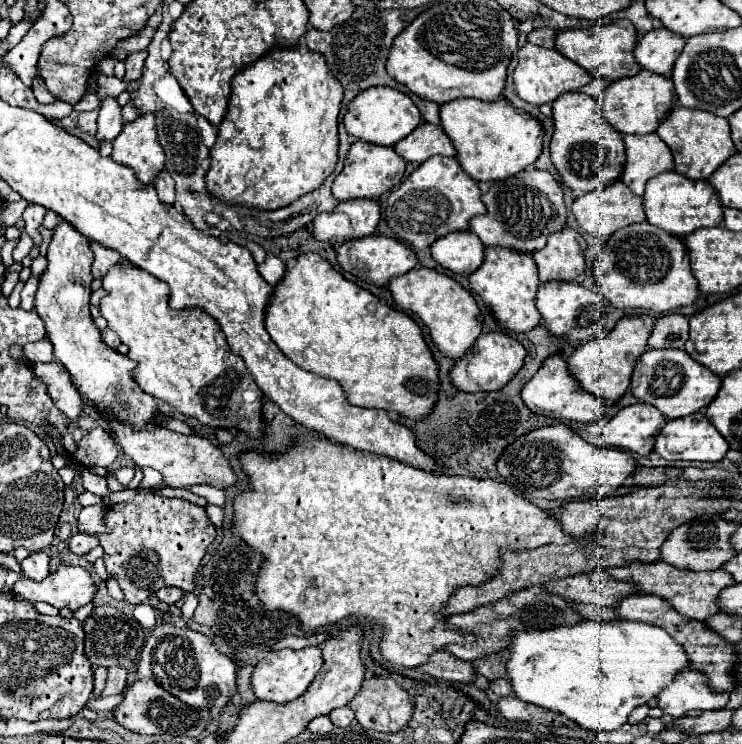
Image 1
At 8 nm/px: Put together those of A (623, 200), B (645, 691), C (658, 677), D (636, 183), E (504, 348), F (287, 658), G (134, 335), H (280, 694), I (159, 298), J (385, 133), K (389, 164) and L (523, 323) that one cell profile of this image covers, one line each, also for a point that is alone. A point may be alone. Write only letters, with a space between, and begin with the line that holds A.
A
B C
D
E
F H
G I
J
K
L

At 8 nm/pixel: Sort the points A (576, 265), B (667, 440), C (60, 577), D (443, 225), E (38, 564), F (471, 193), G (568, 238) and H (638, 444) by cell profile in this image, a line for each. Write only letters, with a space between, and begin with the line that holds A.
A G
B
C
D F
E
H

